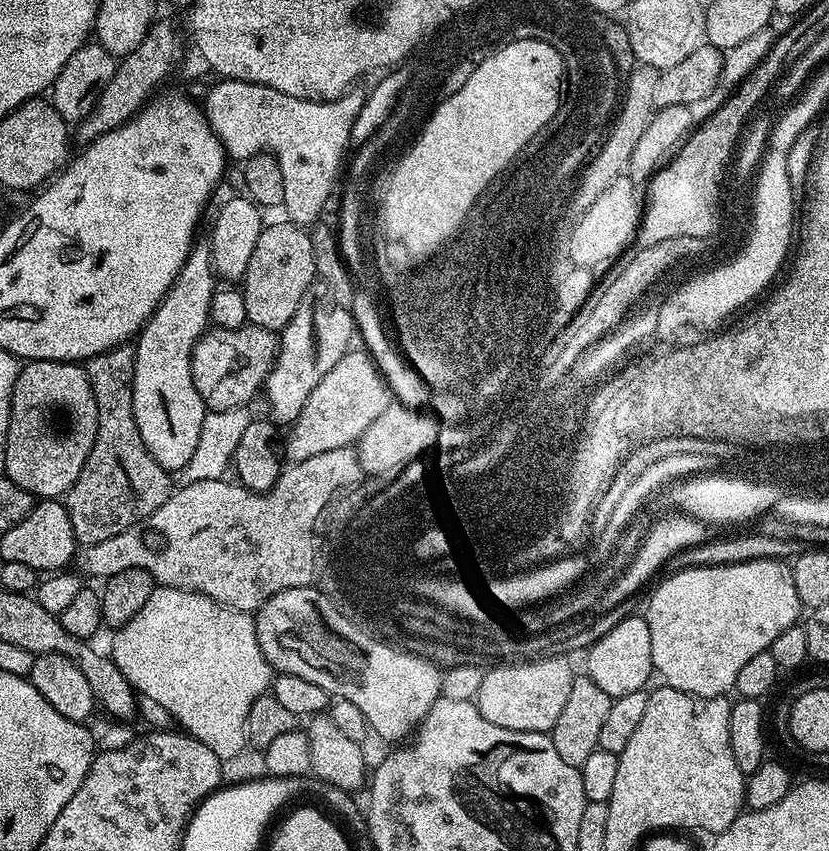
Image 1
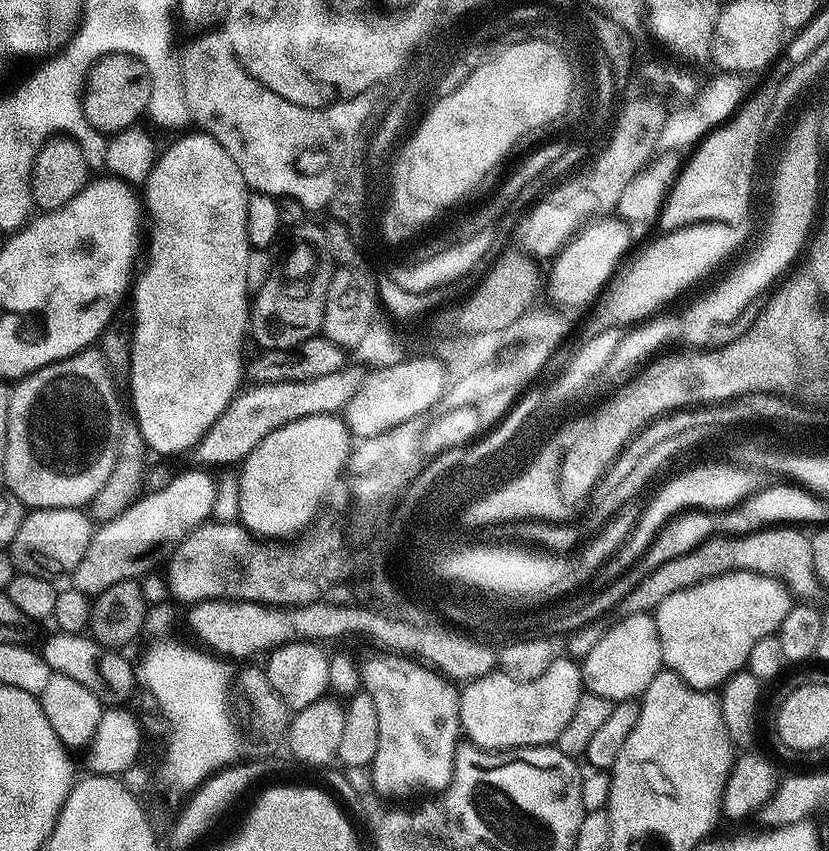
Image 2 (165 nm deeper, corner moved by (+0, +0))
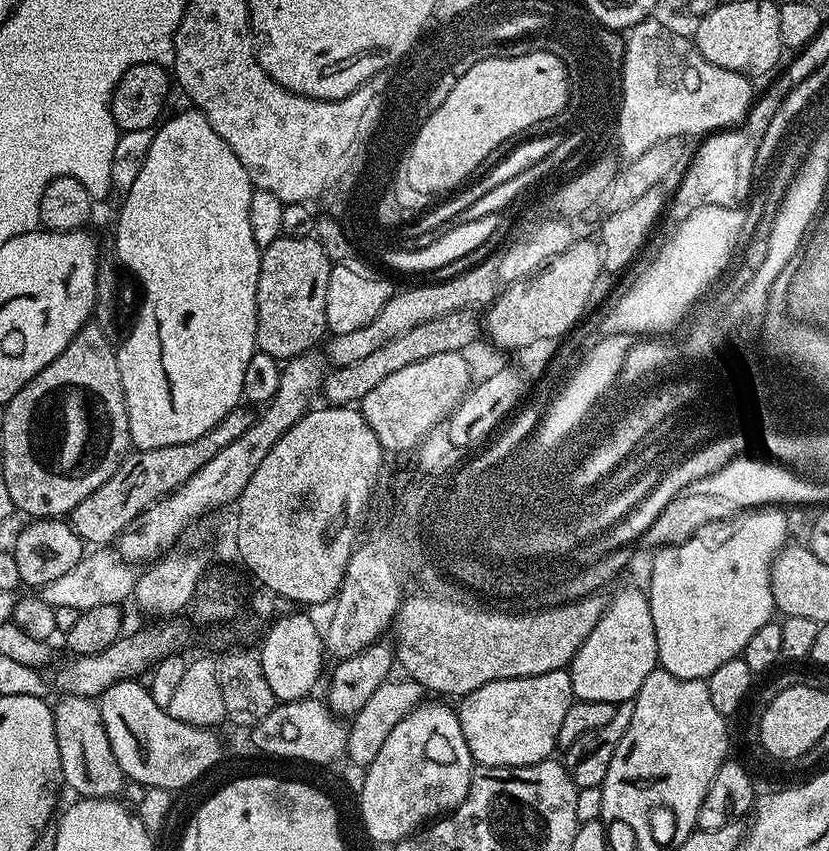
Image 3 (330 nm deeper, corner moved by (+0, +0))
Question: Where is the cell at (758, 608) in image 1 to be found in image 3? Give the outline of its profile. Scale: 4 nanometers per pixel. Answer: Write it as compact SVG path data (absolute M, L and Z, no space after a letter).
M760 506L755 510L744 510L739 514L723 522L705 522L694 535L681 544L667 545L655 553L652 560L652 581L646 587L650 614L654 618L654 630L656 631L656 658L659 667L665 668L670 674L687 680L704 680L711 672L718 670L722 662L730 662L737 659L743 653L746 642L754 638L758 630L762 630L764 624L773 619L774 605L772 602L772 557L781 547L780 539L784 536L784 516L779 507Z

